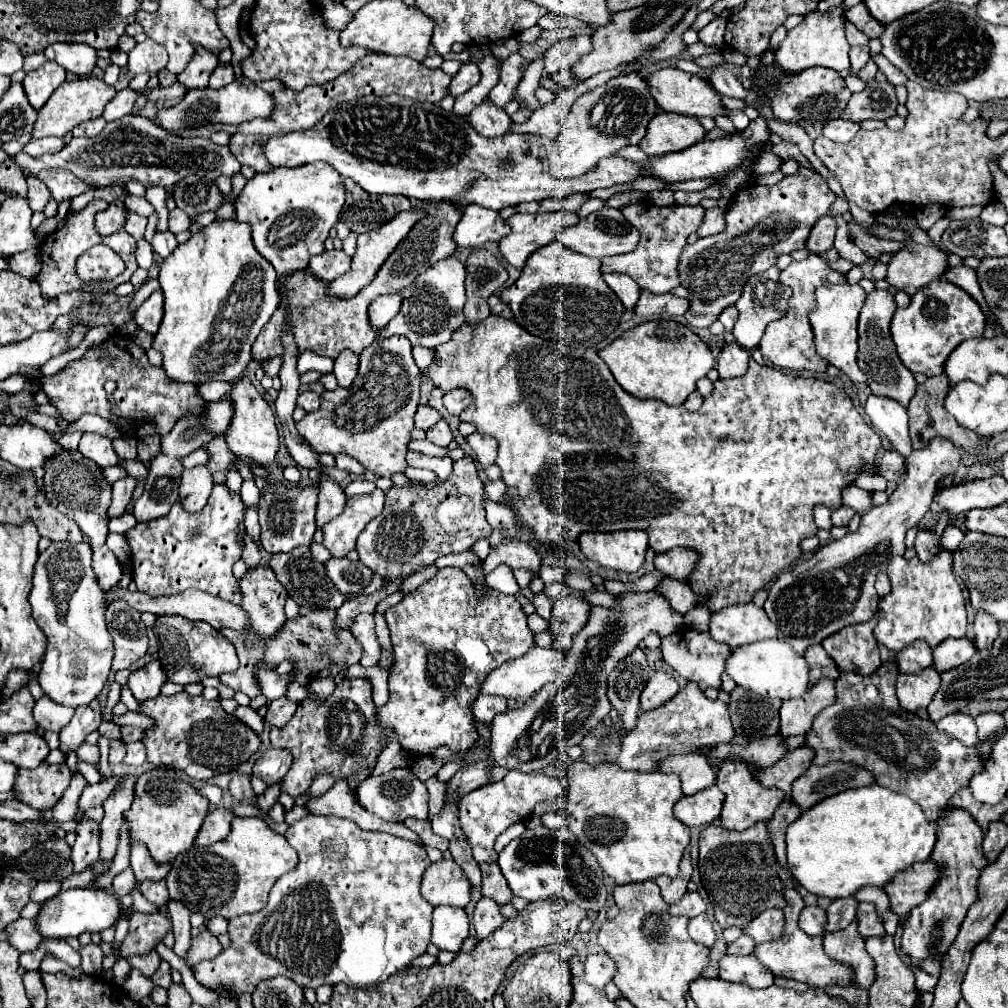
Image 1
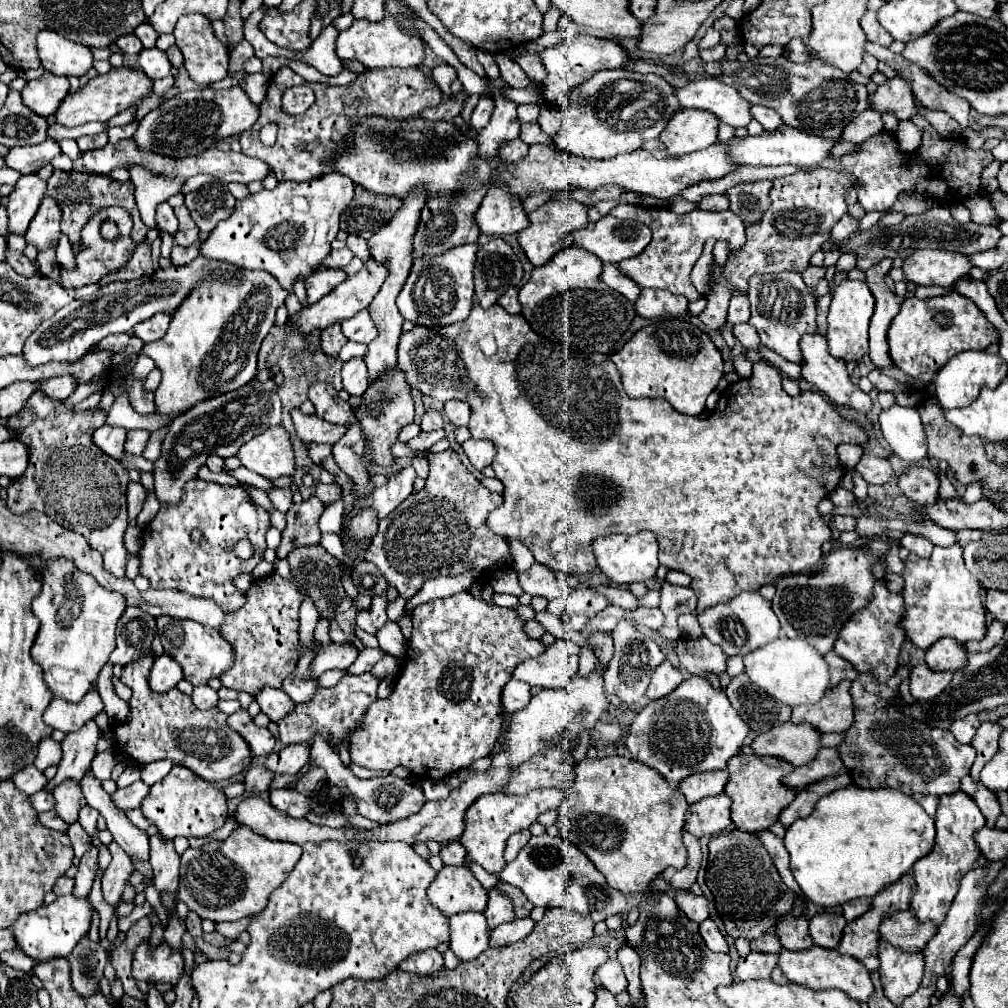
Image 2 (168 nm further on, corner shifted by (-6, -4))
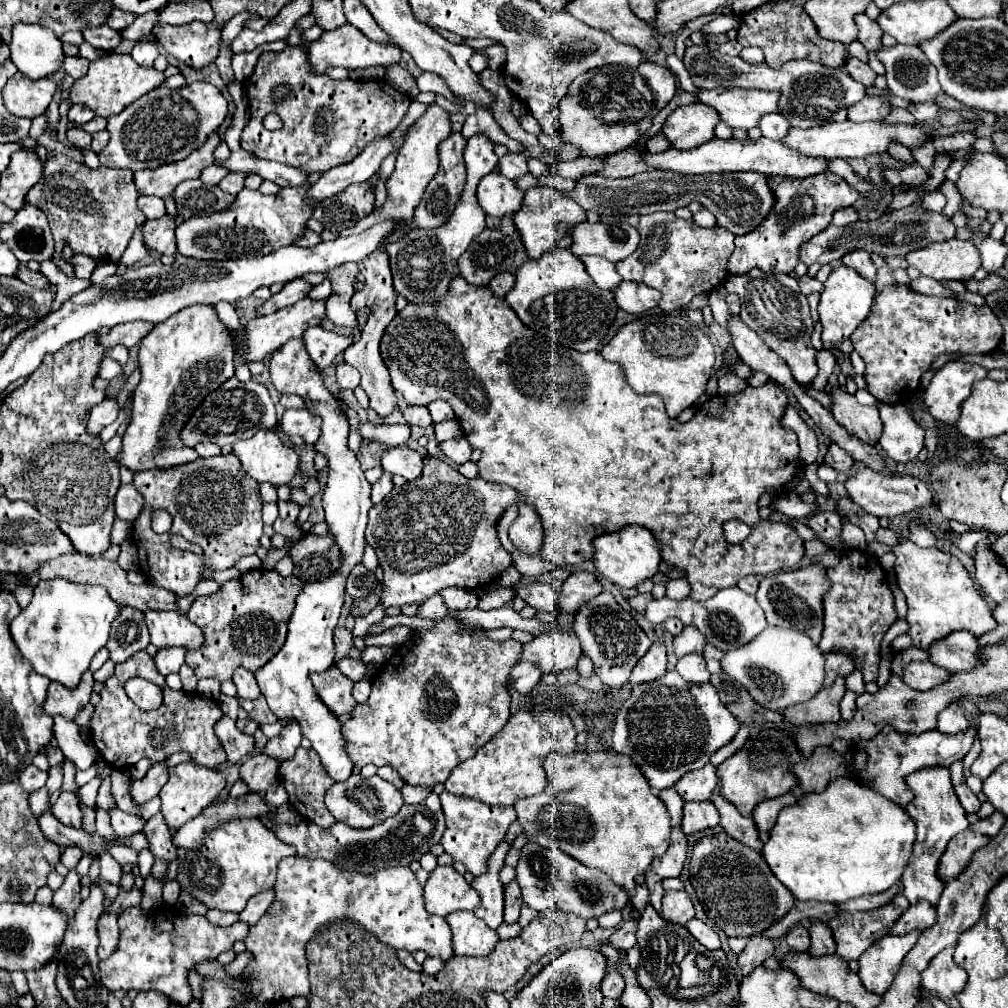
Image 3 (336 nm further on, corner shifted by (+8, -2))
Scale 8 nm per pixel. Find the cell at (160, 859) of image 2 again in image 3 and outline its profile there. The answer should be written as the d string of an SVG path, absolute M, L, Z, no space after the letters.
M156 814L154 818L150 818L142 832L150 842L150 852L154 858L166 860L166 862L172 862L176 858L176 848L172 846L172 834L170 834L162 814Z

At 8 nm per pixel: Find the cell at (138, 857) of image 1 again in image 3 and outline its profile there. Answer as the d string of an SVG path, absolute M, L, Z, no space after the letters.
M54 718L54 736L58 740L58 748L64 752L66 760L72 760L76 770L88 770L96 758L96 748L84 744L80 738L80 730L74 722L66 718Z

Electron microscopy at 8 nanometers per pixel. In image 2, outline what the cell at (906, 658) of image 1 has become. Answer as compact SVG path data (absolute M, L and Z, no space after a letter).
M942 638L926 650L926 664L932 670L956 672L966 666L968 652L966 646L954 638Z

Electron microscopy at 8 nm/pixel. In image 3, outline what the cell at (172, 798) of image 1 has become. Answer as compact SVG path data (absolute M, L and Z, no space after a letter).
M184 762L178 764L174 768L168 770L168 782L162 786L158 798L162 802L162 816L168 822L170 830L178 830L182 824L186 824L188 820L196 818L206 806L210 806L212 802L218 800L220 792L224 790L224 776L218 770L208 770L202 766L196 766L192 762Z

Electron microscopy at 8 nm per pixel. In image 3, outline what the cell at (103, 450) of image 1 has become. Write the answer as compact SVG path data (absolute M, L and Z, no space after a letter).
M104 400L102 404L94 406L90 412L90 420L88 420L88 434L100 436L102 428L112 424L116 420L116 416L118 416L116 400Z

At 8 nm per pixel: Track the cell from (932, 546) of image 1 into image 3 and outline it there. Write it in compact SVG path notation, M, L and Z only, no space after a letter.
M880 528L876 532L876 540L882 542L882 544L886 544L886 546L892 546L892 548L900 544L900 536L892 528Z

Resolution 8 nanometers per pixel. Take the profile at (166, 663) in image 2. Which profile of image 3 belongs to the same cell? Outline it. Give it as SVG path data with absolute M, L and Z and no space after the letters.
M164 648L164 650L158 650L158 654L154 656L154 664L156 664L156 670L162 674L162 676L168 676L168 674L174 674L180 670L180 666L184 664L184 650L180 648Z

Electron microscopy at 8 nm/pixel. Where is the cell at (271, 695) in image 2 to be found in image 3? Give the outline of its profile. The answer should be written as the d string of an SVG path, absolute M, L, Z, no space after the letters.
M238 668L238 670L234 672L232 682L236 684L238 696L240 696L240 698L256 700L256 698L260 696L260 688L258 688L258 684L256 684L252 672L248 672L248 670L244 670L244 668Z

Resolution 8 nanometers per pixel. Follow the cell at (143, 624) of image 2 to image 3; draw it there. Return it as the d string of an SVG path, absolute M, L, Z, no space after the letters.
M128 606L122 608L118 618L112 622L110 638L106 644L110 652L110 660L124 662L134 652L144 650L148 644L150 644L150 636L144 622L144 614Z

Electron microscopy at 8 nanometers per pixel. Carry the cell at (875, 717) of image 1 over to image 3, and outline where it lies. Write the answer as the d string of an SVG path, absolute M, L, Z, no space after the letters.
M970 726L968 732L960 732L960 734L942 734L940 730L928 730L928 732L922 732L920 736L900 734L898 730L882 730L878 736L870 740L856 742L854 748L868 754L868 764L864 770L856 774L856 780L862 786L876 790L878 794L886 796L888 800L904 808L914 798L912 790L906 784L906 776L922 768L950 766L952 762L962 760L974 742L974 736L976 736L974 726Z

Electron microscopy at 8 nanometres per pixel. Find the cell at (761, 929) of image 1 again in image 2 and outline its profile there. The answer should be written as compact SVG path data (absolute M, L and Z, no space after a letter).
M784 916L778 922L776 932L786 950L806 950L814 944L808 932L808 920L804 916Z

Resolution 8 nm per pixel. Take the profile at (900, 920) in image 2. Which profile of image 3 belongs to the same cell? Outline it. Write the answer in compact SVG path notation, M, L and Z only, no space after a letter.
M918 902L916 906L910 906L894 924L890 934L908 934L912 930L926 930L936 924L936 908L932 908L928 902Z

